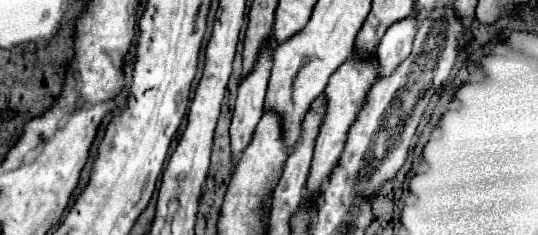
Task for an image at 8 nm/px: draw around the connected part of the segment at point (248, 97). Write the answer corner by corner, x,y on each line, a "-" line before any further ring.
273,47
265,49
259,55
253,73
245,77
243,83
239,85
239,95
231,121
231,153
235,159
239,159
243,149
251,143
255,125
263,115
263,99
267,89
267,77
271,71
271,53

